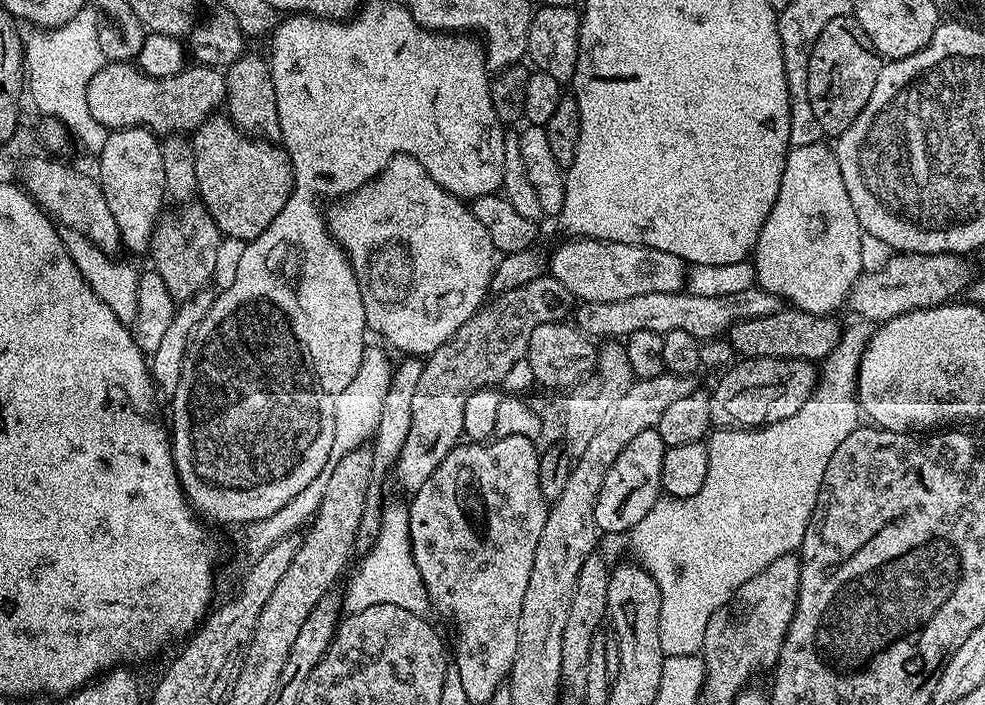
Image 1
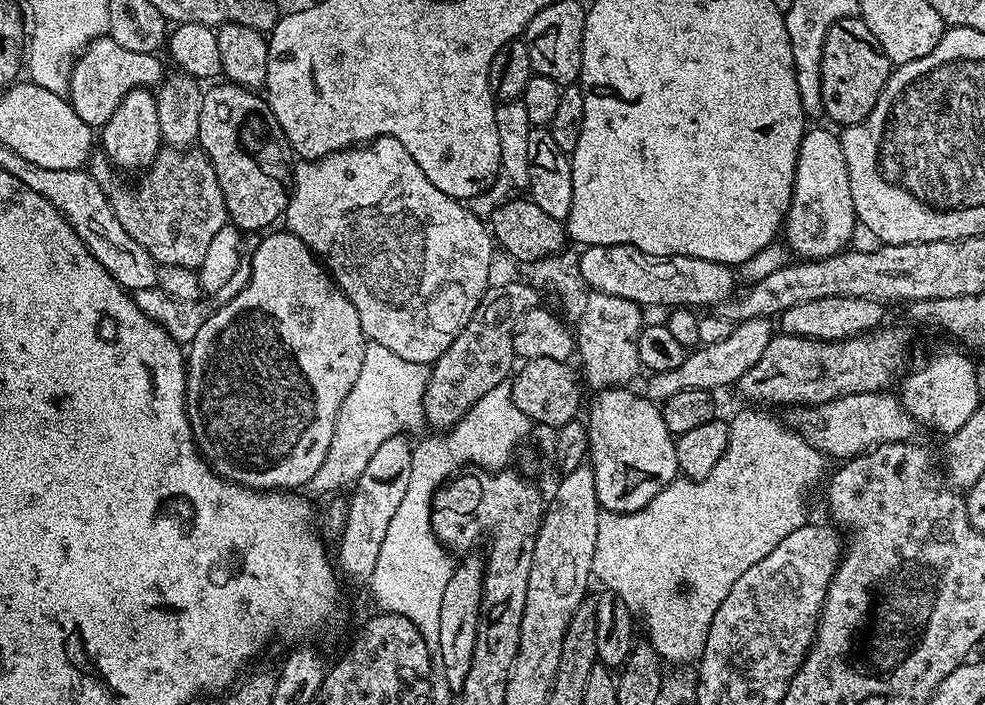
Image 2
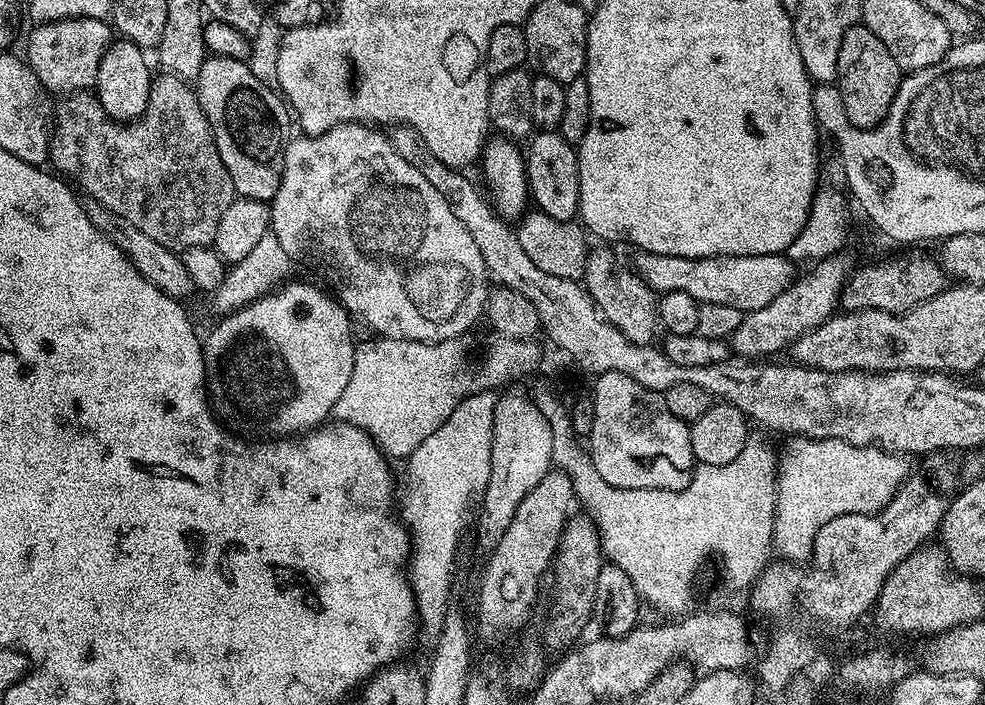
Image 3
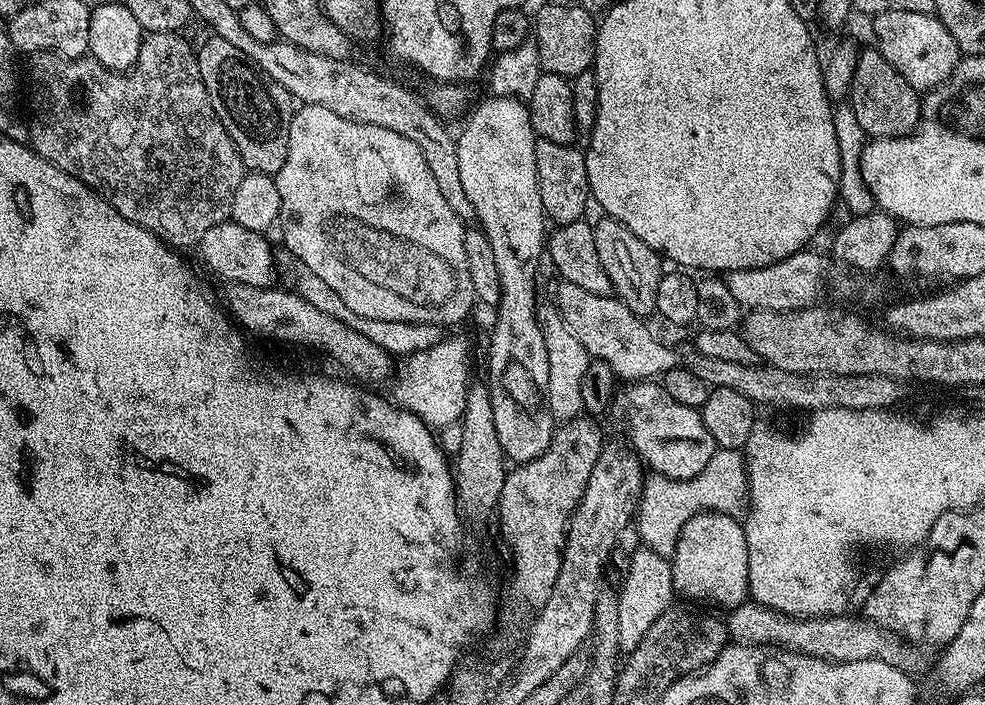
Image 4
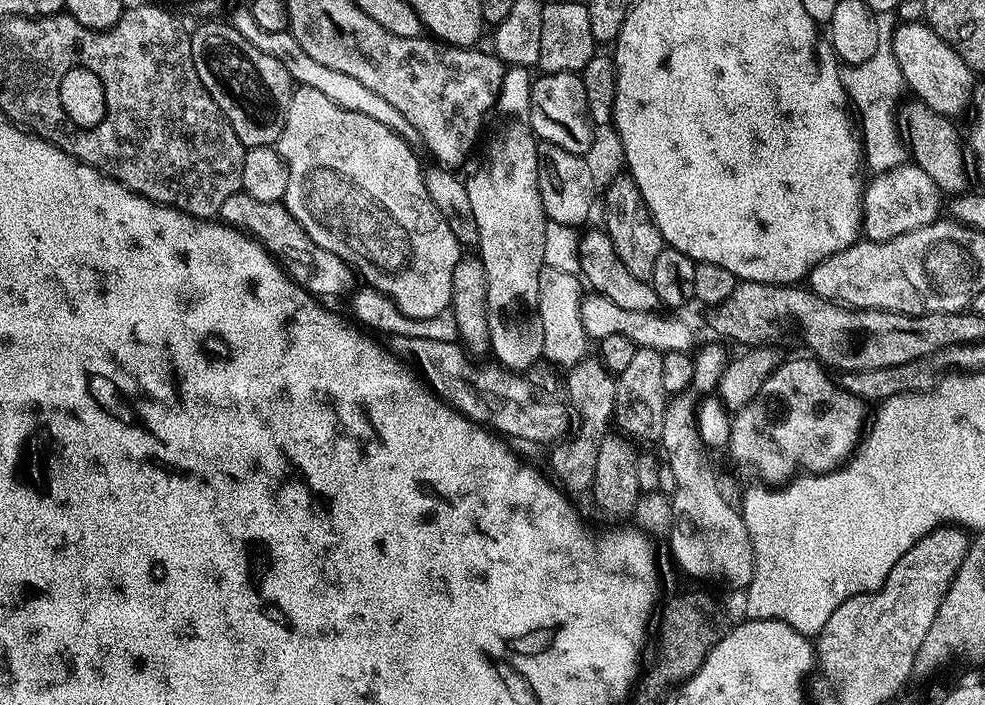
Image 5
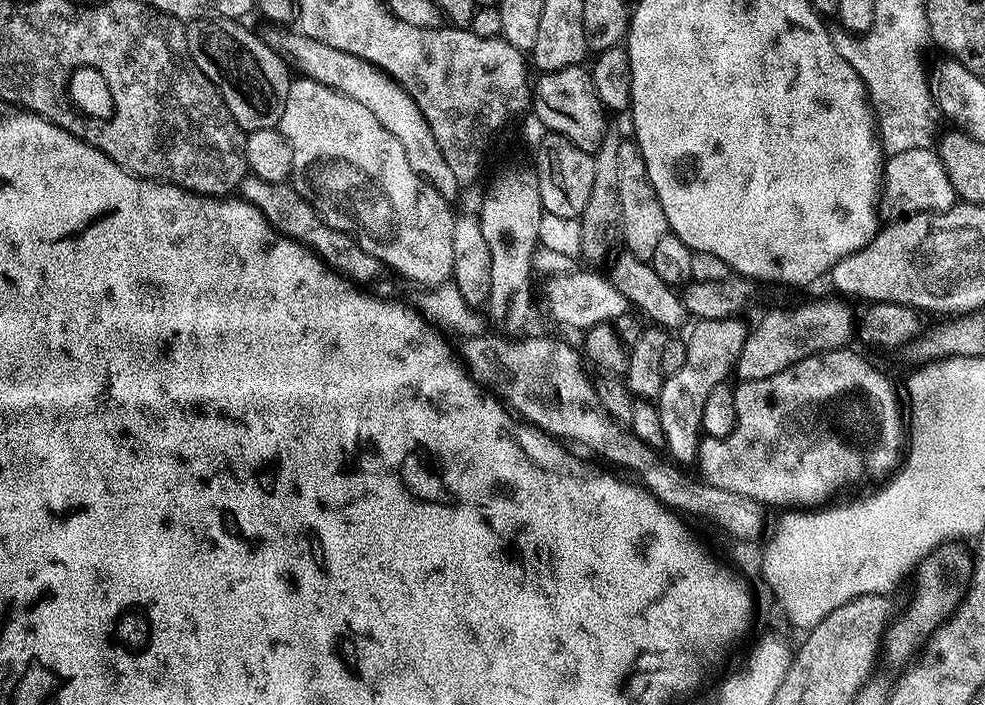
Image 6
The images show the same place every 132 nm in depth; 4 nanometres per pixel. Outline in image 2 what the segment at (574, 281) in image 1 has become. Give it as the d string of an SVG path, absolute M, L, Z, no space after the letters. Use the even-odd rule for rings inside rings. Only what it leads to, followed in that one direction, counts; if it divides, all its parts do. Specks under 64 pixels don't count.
M594 244L580 253L581 277L593 292L614 294L635 304L661 304L664 310L687 306L704 310L707 304L719 306L732 299L738 288L738 276L729 265L693 256L650 258L629 244Z

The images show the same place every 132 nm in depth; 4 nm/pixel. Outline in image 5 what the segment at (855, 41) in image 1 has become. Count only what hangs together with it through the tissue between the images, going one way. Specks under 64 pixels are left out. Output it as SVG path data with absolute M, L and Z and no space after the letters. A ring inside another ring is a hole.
M915 98L906 100L899 105L896 122L900 129L900 137L904 139L911 159L922 170L926 170L926 174L930 174L930 178L934 178L941 193L963 193L969 187L969 185L967 186L968 174L964 170L964 154L960 150L962 138L961 135L959 138L955 126L952 125L955 123L949 117L930 110L930 106L926 106L920 100Z

